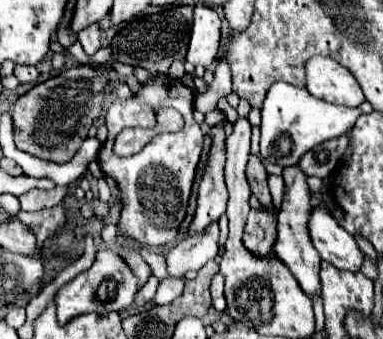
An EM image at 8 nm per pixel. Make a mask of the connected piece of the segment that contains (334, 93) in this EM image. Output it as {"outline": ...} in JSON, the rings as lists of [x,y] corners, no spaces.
{"outline":[[[315,56],[307,62],[305,68],[307,90],[311,96],[347,108],[357,108],[365,102],[361,86],[341,64],[329,58]]]}

